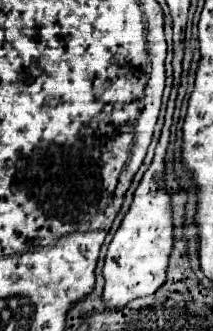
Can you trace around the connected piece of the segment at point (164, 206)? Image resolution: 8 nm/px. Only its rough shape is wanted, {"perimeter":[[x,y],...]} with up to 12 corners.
{"perimeter":[[170,110],[104,262],[104,302],[166,282],[174,244],[164,184]]}

